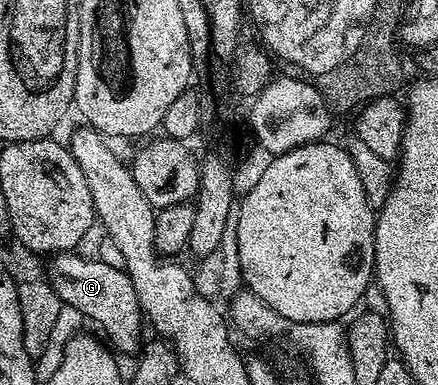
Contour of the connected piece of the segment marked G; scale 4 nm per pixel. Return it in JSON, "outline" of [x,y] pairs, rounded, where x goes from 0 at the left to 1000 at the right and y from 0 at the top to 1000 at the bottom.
{"outline":[[[153,655],[126,660],[112,673],[110,730],[116,748],[128,769],[137,769],[144,797],[160,803],[162,795],[174,813],[199,816],[244,868],[240,875],[249,896],[272,922],[313,922],[329,896],[329,818],[301,727],[276,688],[237,683],[221,665],[185,670],[183,662],[178,655]]]}

